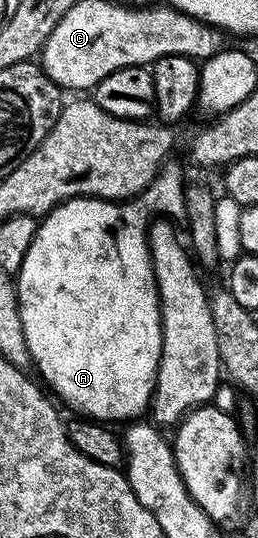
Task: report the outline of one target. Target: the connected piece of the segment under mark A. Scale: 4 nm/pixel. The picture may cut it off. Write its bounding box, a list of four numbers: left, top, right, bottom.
[17,159,187,423]

